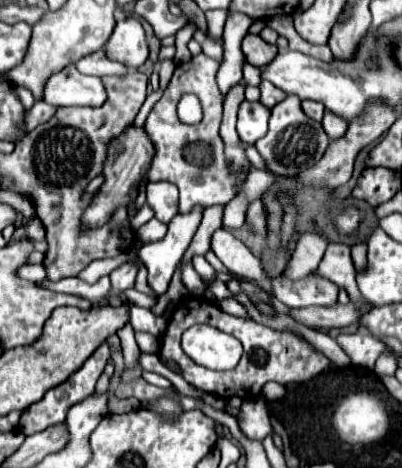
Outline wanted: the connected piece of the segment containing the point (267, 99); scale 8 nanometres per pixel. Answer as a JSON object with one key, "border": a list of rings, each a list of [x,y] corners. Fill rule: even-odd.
{"border":[[[262,81],[260,83],[260,91],[262,91],[260,101],[262,101],[268,109],[272,109],[276,103],[280,103],[280,101],[286,97],[284,91],[280,91],[278,87],[272,85],[269,81]]]}

